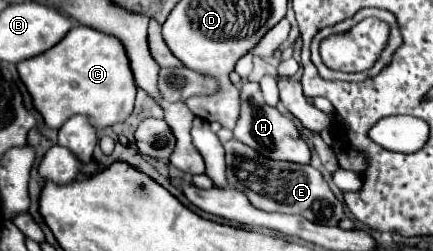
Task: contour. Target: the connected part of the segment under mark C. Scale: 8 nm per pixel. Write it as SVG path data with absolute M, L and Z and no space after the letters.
M75 25L49 51L17 63L17 71L49 129L59 129L71 115L83 115L97 131L103 131L125 121L133 111L137 87L123 45L93 27Z

